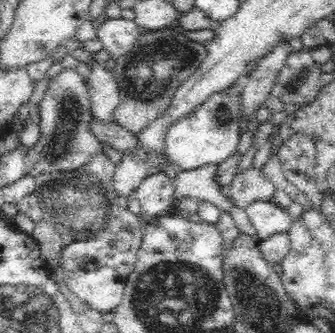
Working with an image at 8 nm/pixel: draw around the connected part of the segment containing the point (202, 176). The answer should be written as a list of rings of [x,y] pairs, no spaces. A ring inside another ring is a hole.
[[[210,165],[188,171],[177,170],[177,176],[173,179],[171,199],[180,201],[188,197],[196,202],[205,200],[221,212],[230,213],[235,203],[229,197],[228,191],[222,190],[215,181],[216,168],[216,165]]]

